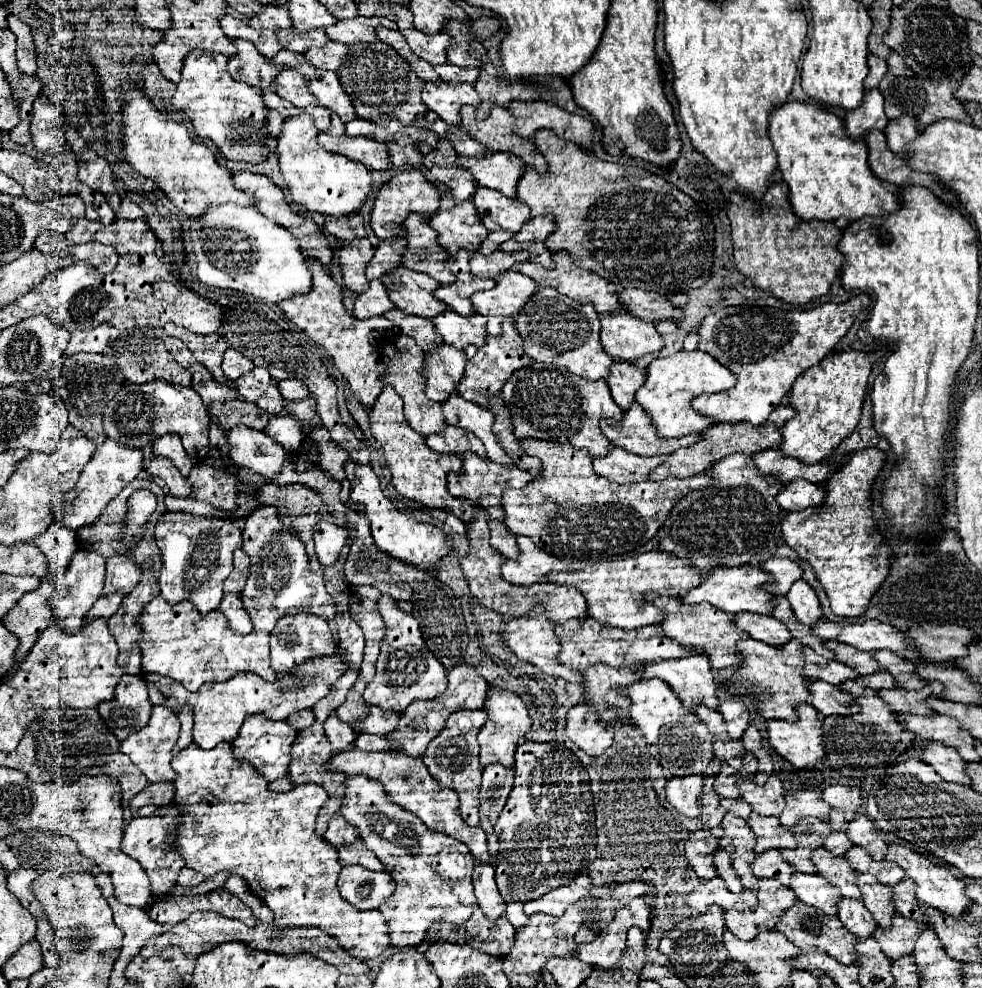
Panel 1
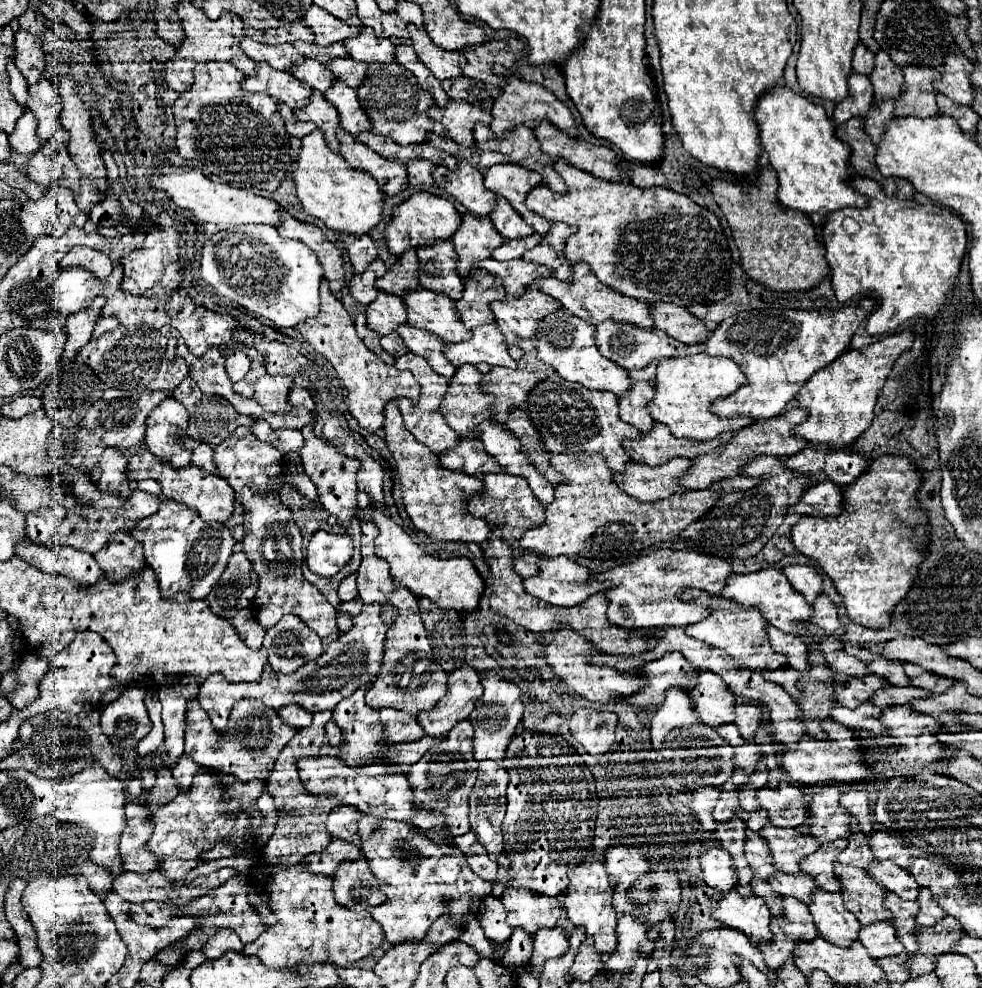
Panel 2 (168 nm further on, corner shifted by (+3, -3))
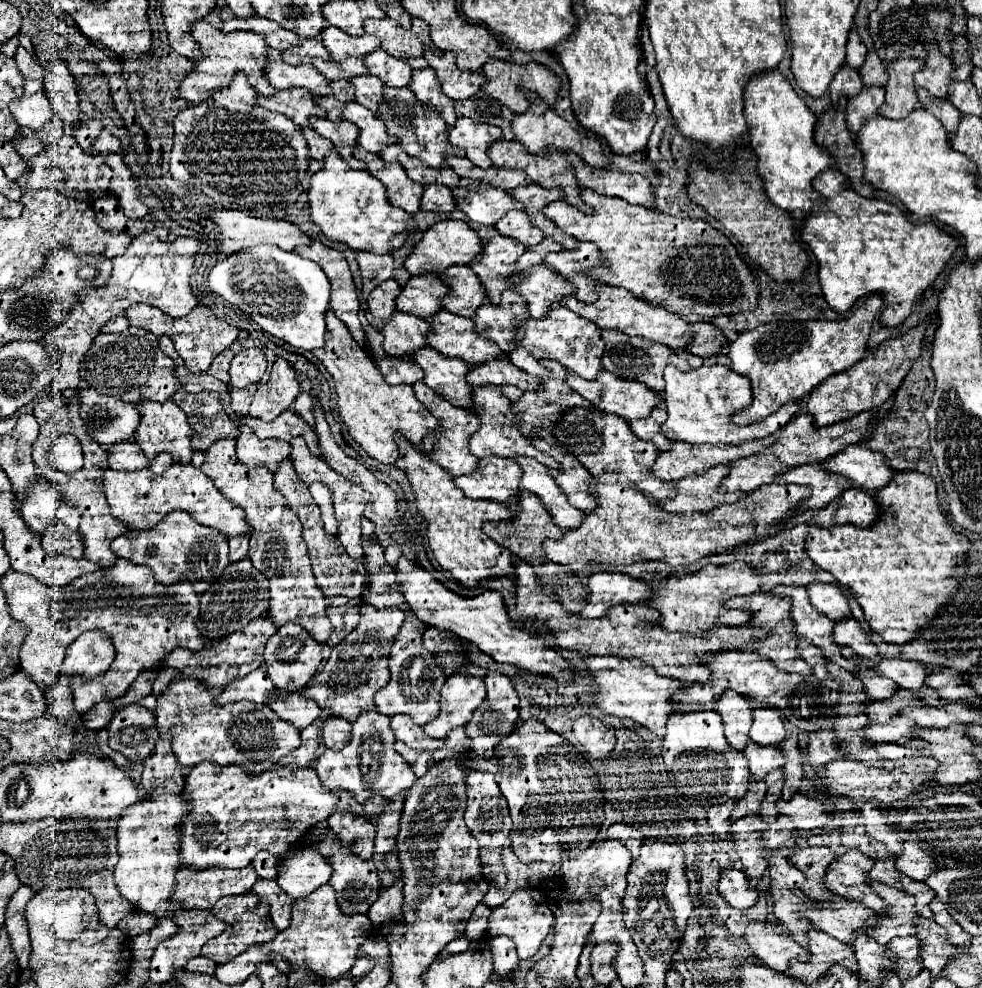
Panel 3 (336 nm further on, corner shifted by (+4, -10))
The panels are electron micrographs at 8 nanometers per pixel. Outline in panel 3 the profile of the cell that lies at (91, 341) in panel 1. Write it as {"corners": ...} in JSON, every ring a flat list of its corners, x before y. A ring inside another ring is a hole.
{"corners":[[118,315,118,317,112,317,104,327,102,327,102,331,106,331,106,333,116,333,116,331,124,331,124,329,128,329,128,319,126,319,126,315]]}

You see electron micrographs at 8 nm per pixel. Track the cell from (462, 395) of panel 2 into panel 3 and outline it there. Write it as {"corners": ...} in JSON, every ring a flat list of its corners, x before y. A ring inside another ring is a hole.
{"corners":[[480,387,474,389,474,415,482,421,480,431,476,431,470,439,470,453,476,457,488,457,488,455,496,455,496,457,516,457,516,455,524,455,524,457,532,457,538,459,542,465,546,465,548,469,560,469,560,463,554,461,550,455,538,451,530,439,526,439,518,429,522,425,520,419,514,417,512,409,510,409,510,399,504,397,500,387]]}

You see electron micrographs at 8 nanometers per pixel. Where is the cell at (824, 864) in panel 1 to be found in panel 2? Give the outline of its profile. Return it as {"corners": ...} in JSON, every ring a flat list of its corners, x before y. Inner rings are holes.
{"corners":[[835,864,837,880,841,882,841,896,847,906,847,896,853,894,853,908,849,908,861,924,889,922,891,912,883,906,883,888,875,884,869,874,861,868,847,868,847,876,841,870,841,864]]}

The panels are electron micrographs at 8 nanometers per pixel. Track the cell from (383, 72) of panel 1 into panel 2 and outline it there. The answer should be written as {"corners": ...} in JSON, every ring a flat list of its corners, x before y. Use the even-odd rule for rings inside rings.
{"corners":[[397,62,367,64,367,80,357,88,357,96,373,124,371,130,381,136,391,136,397,144,407,146,413,142,425,142,427,134,433,130,433,122,427,116,427,108,433,106,433,96,423,92,415,76]]}

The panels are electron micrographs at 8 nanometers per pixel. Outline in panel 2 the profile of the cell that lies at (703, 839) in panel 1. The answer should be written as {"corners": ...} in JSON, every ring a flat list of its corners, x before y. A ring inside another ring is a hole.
{"corners":[[709,848,707,852,703,852,699,856,701,862,701,870,703,870,703,880,707,886,719,890,719,892,727,892,733,886,737,886,735,882,735,872,733,872,733,864,729,858,729,852,723,848]]}

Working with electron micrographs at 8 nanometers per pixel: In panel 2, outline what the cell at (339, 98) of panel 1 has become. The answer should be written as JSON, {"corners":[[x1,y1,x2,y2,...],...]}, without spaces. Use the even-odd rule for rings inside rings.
{"corners":[[335,80,333,86,327,92,323,92,323,98,337,108,339,124,343,130,347,130,353,136,357,136,363,130,371,130,371,122,367,114,361,110,355,88,347,88,347,84]]}

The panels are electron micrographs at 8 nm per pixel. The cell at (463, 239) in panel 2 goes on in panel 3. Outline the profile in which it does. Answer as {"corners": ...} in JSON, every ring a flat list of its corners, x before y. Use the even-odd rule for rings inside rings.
{"corners":[[502,235,484,241,484,247,486,247,484,255,470,267,482,279,482,285,486,287,490,301,500,303,502,291,506,291,510,285,508,277,518,273,514,263,526,251,526,247,516,239,502,237]]}

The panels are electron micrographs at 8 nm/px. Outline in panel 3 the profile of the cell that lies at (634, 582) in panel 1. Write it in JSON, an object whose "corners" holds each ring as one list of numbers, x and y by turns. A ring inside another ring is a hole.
{"corners":[[734,561,722,567,706,565,702,571,694,575,652,581,652,587,654,587,654,595,650,597,650,607,662,613,662,619,658,621,662,623,662,629,702,635,714,627,748,625,752,621,752,615,748,611,732,611,724,603,734,595,750,595,760,591,762,581,760,581,758,569,750,567,744,561]]}

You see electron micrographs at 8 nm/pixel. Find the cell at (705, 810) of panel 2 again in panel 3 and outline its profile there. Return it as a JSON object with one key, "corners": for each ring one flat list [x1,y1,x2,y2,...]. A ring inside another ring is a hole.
{"corners":[[728,800,723,804,714,804,705,807,707,813,706,822,712,828,715,836,733,834,731,822,729,821,732,810,735,807,735,800]]}

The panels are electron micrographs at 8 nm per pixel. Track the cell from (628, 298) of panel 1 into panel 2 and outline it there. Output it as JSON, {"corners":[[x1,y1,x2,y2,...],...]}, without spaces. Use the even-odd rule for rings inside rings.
{"corners":[[667,302,649,304,653,326,669,334,683,344,699,344,709,338,709,330,701,320,685,310,685,306,675,306]]}

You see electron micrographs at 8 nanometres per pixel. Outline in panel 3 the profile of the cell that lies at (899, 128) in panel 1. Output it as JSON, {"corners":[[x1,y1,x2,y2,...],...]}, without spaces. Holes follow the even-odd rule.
{"corners":[[864,85,858,95,854,95,854,97,848,99,848,105,846,105,846,125,848,125,848,129,850,129,852,133,858,133,858,129,862,127,862,123,864,123,868,117,876,115,876,113,878,113,878,107,880,107,882,103,884,103,884,87,866,87,866,85]]}

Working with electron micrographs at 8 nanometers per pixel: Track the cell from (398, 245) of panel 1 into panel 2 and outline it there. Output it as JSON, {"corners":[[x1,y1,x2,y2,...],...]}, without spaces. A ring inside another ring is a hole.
{"corners":[[415,250,405,252,403,256,395,260,395,264,387,268,385,276,375,280,375,288,389,294,397,294,397,296,401,296,405,290,415,290,419,288,417,270,419,270,419,260]]}

